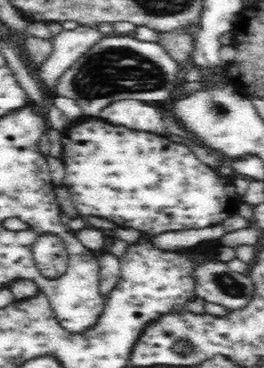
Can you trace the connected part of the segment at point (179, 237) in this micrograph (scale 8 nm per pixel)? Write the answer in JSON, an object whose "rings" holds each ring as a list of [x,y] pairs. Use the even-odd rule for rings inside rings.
{"rings":[[[217,224],[205,229],[166,231],[158,235],[152,242],[161,249],[177,251],[191,246],[197,246],[211,239],[219,240],[222,235],[225,235],[225,229],[223,229],[221,224]]]}

